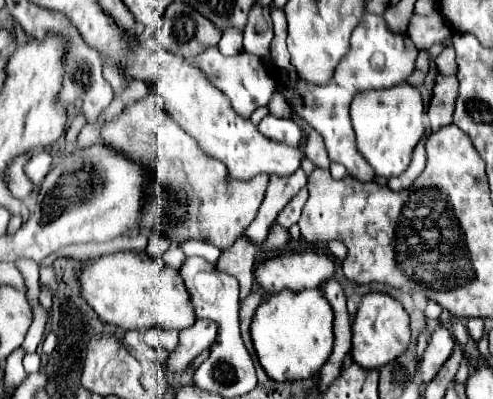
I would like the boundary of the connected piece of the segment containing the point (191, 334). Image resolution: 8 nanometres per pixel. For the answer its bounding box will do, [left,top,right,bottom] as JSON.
[165,319,217,373]

